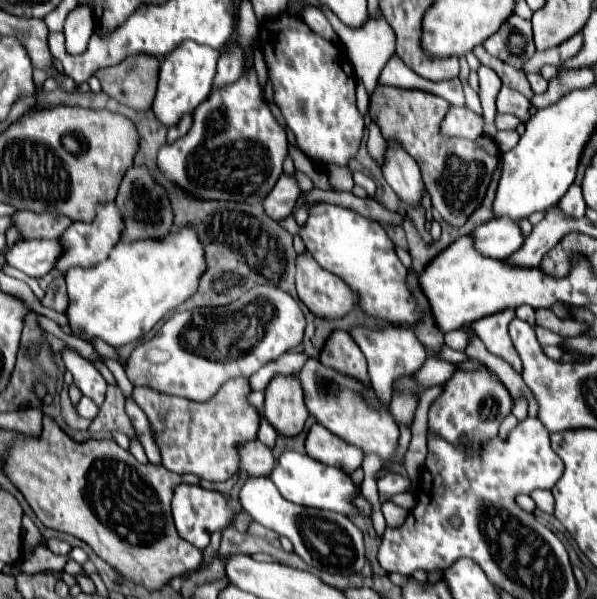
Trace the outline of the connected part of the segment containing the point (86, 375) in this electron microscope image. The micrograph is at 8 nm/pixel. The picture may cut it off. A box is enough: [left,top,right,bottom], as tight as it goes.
[61,346,107,406]

